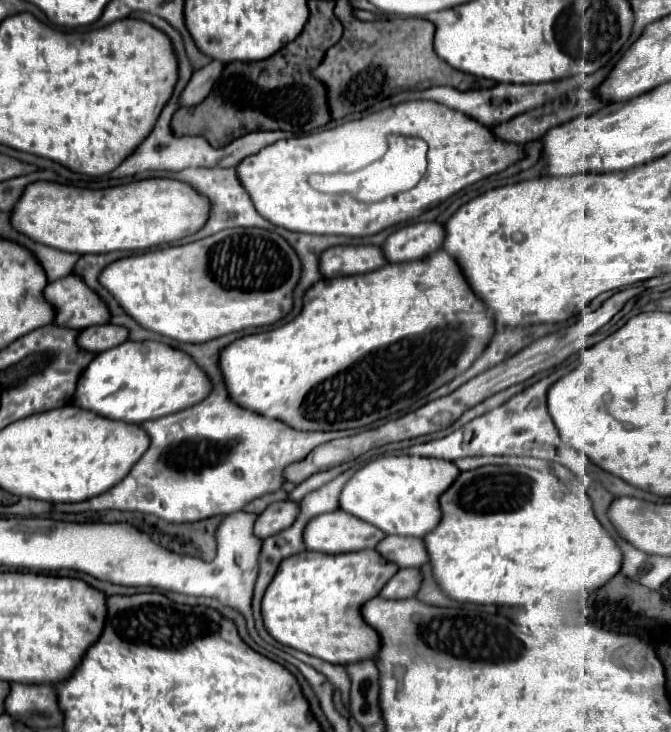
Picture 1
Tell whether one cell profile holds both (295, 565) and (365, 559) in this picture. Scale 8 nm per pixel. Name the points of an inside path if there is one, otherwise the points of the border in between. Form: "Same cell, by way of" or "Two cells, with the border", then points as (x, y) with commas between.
Same cell, by way of (317, 561), (329, 566)

